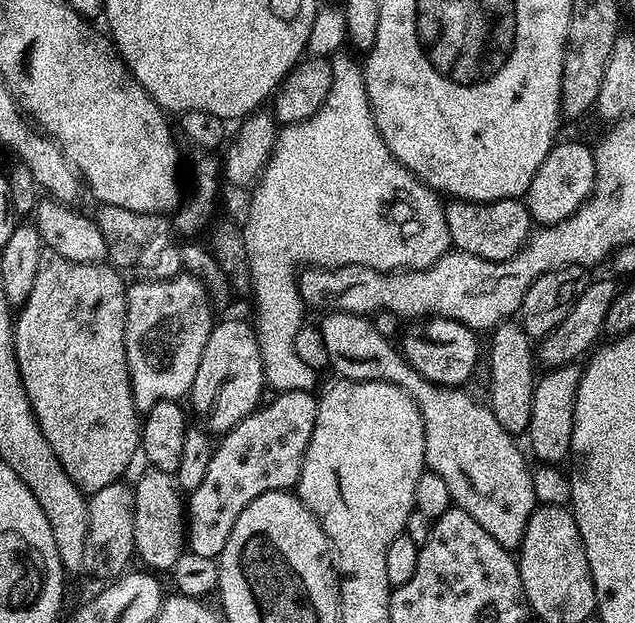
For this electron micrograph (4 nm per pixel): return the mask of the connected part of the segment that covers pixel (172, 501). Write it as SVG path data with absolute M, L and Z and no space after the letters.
M144 470L144 475L133 483L135 512L133 513L133 541L135 555L143 558L152 572L170 572L177 557L185 550L185 499L170 471Z

